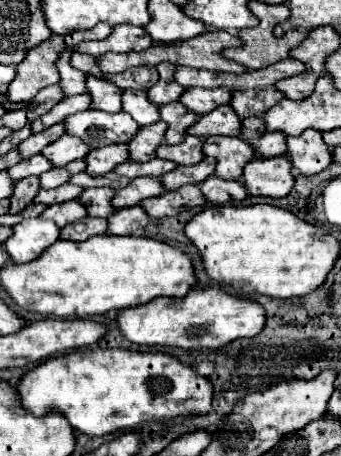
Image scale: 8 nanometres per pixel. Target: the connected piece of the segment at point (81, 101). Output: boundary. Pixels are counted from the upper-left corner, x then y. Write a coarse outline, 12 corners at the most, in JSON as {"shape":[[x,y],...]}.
{"shape":[[67,96],[31,124],[33,134],[91,108],[91,96]]}

